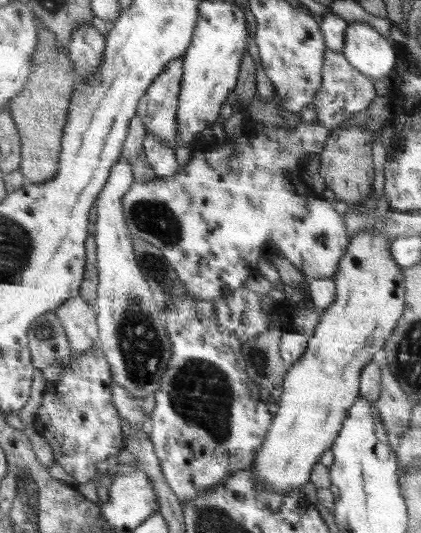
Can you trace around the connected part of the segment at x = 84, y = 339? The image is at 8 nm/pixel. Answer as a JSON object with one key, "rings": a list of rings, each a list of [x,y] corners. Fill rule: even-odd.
{"rings":[[[76,296],[59,307],[56,313],[69,335],[72,355],[80,356],[97,343],[99,329],[93,301]]]}

